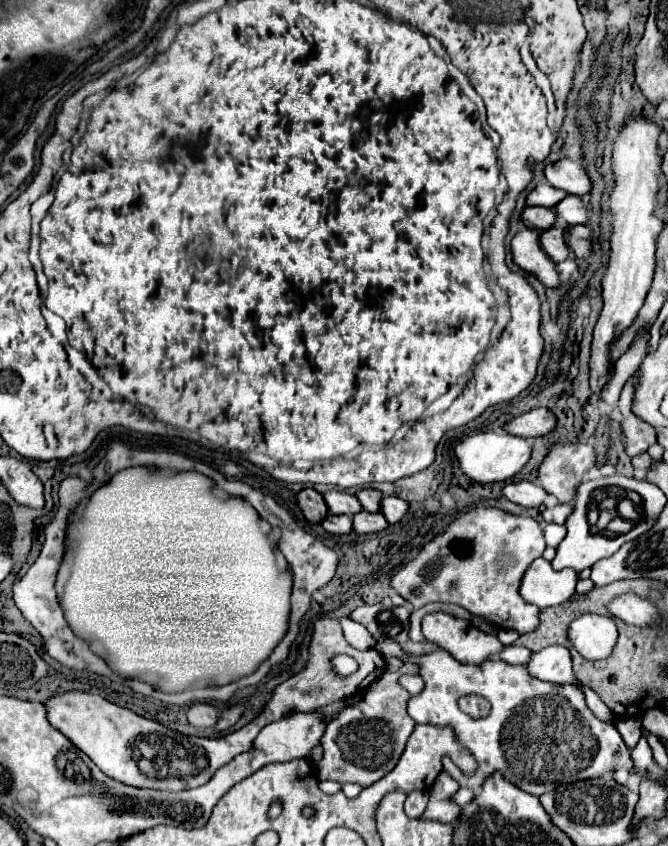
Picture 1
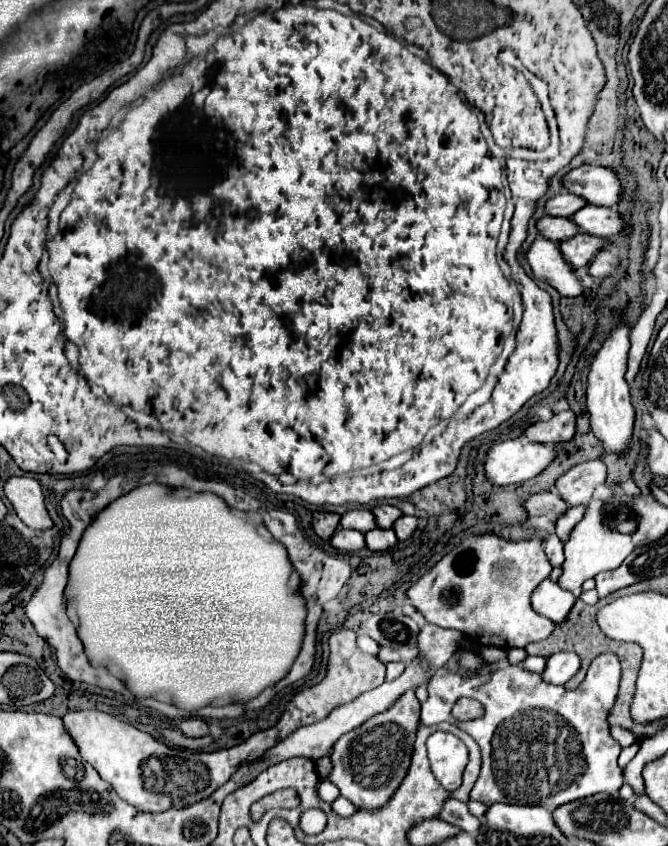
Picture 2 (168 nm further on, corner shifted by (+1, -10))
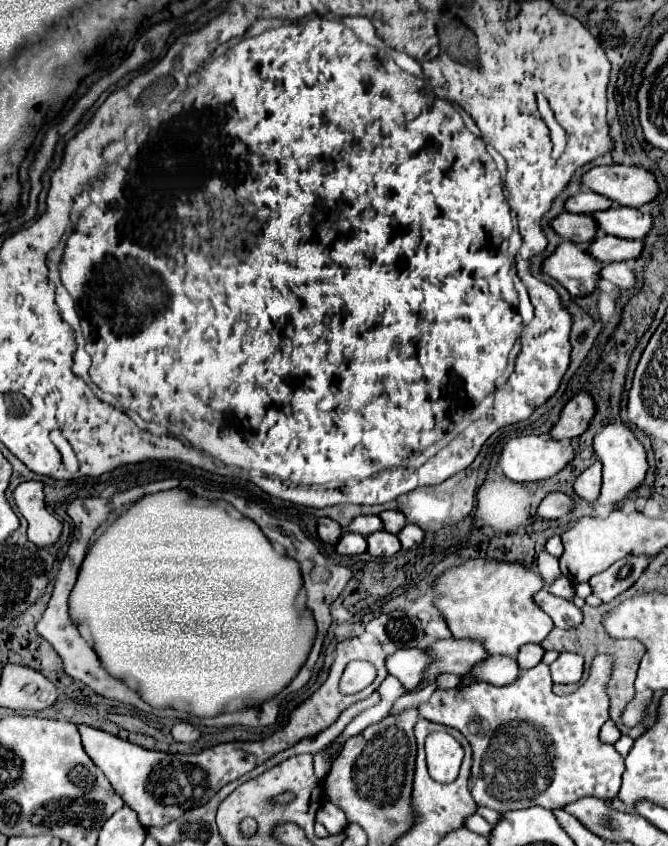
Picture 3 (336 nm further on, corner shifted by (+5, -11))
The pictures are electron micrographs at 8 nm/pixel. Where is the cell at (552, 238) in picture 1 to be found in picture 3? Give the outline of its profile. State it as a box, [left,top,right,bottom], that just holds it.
[587,234,643,264]

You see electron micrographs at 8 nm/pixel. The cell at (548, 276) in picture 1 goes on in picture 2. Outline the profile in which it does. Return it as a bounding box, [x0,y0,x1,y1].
[527,237,583,297]

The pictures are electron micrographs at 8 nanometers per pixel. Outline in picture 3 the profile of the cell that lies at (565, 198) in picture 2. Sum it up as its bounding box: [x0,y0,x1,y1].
[565,192,611,214]

